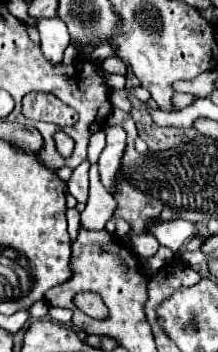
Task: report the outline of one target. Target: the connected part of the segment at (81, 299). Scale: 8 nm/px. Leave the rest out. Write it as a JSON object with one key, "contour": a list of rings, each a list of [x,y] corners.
{"contour":[[[90,291],[78,293],[74,297],[74,303],[76,303],[78,309],[82,309],[84,313],[88,313],[90,317],[106,317],[108,315],[102,298],[100,295],[96,295],[96,293],[90,293]]]}

